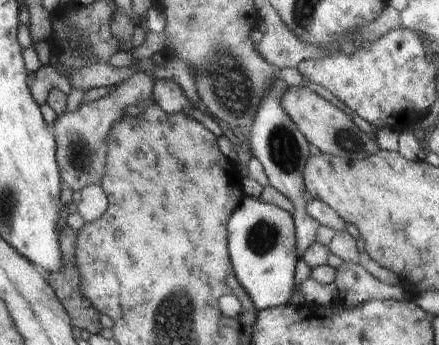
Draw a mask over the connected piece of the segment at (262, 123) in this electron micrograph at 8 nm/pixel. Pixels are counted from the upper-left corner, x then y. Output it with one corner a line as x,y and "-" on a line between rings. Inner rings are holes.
277,77
273,80
271,88
267,90
267,94
263,96
259,110
255,112
255,118
251,122
251,126
246,129
249,133
249,142
251,144
251,153
261,162
265,176
269,180
269,186
273,186
277,192
281,192
289,202
293,202
293,218
296,230
296,253
298,258
302,258
304,250
315,242
317,236
317,228
320,223
313,219
307,213
307,204
313,199
311,194
305,190
303,186
303,168
309,156
309,143
299,128
295,126
295,122
283,112
283,104
281,104
281,96
285,94
289,86
281,78

